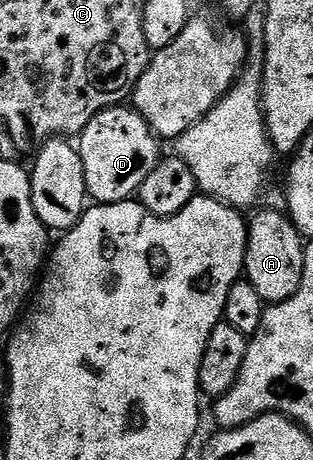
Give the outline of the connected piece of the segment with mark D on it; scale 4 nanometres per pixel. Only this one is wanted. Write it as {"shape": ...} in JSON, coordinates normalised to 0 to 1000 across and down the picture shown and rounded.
{"shape":[[[377,224],[358,237],[316,241],[278,267],[278,276],[252,291],[252,330],[265,354],[265,389],[275,422],[313,446],[351,446],[371,437],[415,435],[435,422],[441,407],[470,389],[470,372],[495,363],[495,354],[521,339],[518,309],[476,280],[476,270],[438,248],[438,239]]]}

